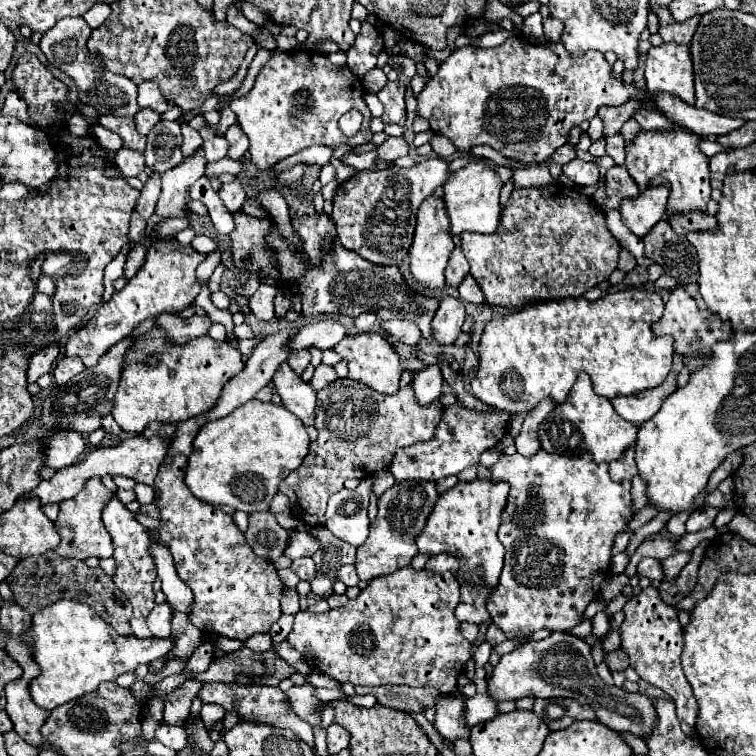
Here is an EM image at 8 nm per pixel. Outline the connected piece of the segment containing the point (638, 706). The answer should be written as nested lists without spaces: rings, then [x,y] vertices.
[[[552,633],[542,641],[528,641],[514,649],[508,655],[502,655],[498,665],[492,671],[492,677],[486,679],[486,691],[494,701],[516,701],[522,697],[566,697],[578,699],[584,705],[592,705],[596,719],[616,731],[632,733],[634,737],[648,737],[652,725],[656,723],[656,709],[646,695],[626,693],[620,687],[606,685],[594,667],[590,655],[590,645],[568,633]]]

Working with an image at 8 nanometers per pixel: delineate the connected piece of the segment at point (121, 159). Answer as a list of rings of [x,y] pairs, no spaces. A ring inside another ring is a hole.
[[[120,149],[116,153],[116,161],[118,169],[126,175],[126,177],[136,177],[138,173],[144,171],[144,155],[142,153],[136,153],[136,151],[130,151],[130,149]]]

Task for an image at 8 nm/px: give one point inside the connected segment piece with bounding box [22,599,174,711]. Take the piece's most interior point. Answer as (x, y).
(76, 650)

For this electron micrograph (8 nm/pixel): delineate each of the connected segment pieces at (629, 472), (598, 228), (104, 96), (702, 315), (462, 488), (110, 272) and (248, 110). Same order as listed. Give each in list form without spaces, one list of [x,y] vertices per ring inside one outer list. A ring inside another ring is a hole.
[[[632,443],[632,445],[624,451],[624,457],[616,459],[614,463],[610,463],[610,477],[612,477],[614,481],[632,479],[634,475],[638,475],[636,461],[634,461],[634,449],[636,449],[636,443]]]
[[[556,183],[548,187],[514,189],[502,211],[500,227],[492,235],[462,233],[462,251],[470,263],[470,275],[484,291],[486,303],[518,309],[534,299],[546,301],[584,295],[590,287],[606,281],[618,267],[620,245],[608,231],[604,213],[590,197]]]
[[[60,19],[56,21],[56,25],[52,29],[48,29],[48,33],[42,35],[40,39],[40,49],[46,55],[48,63],[58,67],[60,71],[64,71],[78,87],[78,99],[88,105],[94,107],[100,115],[126,115],[126,117],[134,117],[138,113],[138,103],[136,103],[136,85],[122,77],[122,75],[114,75],[108,69],[104,69],[100,65],[100,59],[96,53],[88,51],[86,43],[90,39],[92,29],[88,27],[88,23],[84,19]]]
[[[682,287],[674,289],[670,293],[670,299],[666,303],[666,309],[662,317],[652,325],[652,331],[660,331],[660,335],[672,335],[674,337],[674,349],[676,353],[684,355],[684,365],[690,367],[692,371],[700,369],[702,365],[708,363],[710,359],[710,347],[718,341],[726,341],[732,335],[732,325],[728,321],[722,321],[718,315],[712,311],[700,311],[698,305],[694,303],[694,297],[690,297]]]
[[[474,479],[474,481],[458,481],[452,489],[442,493],[432,509],[426,527],[416,537],[416,545],[420,553],[442,553],[448,551],[460,557],[458,583],[460,583],[460,605],[456,607],[456,617],[468,623],[484,623],[490,619],[486,611],[486,599],[496,587],[504,565],[504,545],[498,541],[500,515],[506,505],[510,485],[506,481],[490,481],[490,479]]]
[[[126,245],[126,247],[120,251],[120,255],[116,255],[116,259],[112,261],[112,265],[108,265],[108,267],[106,267],[106,275],[104,275],[106,291],[104,291],[104,295],[102,295],[102,301],[108,301],[108,299],[112,297],[112,293],[114,293],[114,289],[112,289],[112,281],[124,275],[126,257],[128,257],[128,253],[130,253],[130,251],[132,251],[132,245]]]
[[[292,49],[274,51],[272,59],[258,73],[254,87],[244,97],[234,99],[230,109],[236,113],[240,129],[250,139],[252,163],[258,169],[272,169],[278,161],[310,145],[336,147],[348,143],[360,147],[370,143],[372,115],[362,95],[362,81],[348,67],[336,67],[326,55],[312,49]],[[350,109],[358,109],[364,115],[364,121],[354,137],[344,137],[338,119]]]

